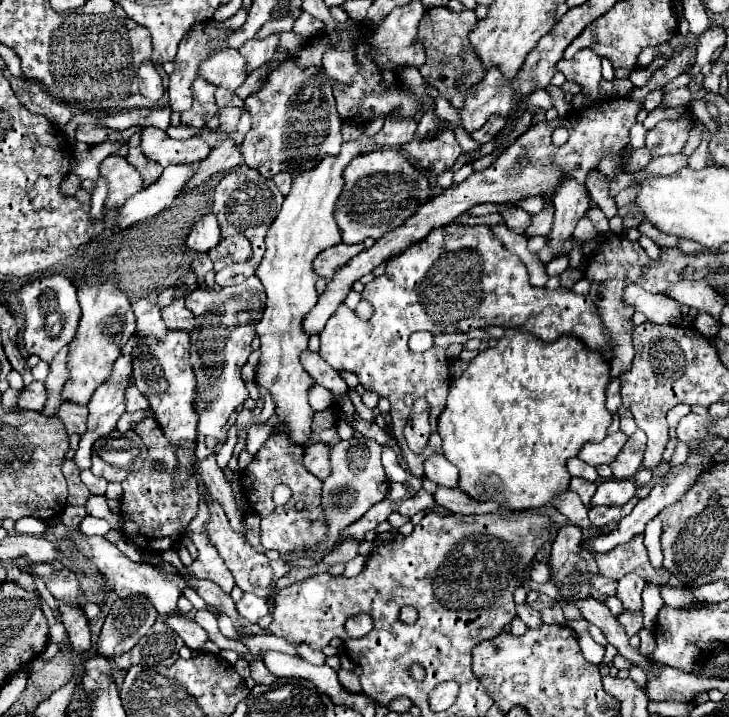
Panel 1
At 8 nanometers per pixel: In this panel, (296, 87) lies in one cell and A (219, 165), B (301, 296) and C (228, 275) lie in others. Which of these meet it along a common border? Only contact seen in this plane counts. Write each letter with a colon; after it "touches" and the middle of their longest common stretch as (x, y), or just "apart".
A: touches (240, 151)
B: touches (320, 160)
C: touches (258, 172)

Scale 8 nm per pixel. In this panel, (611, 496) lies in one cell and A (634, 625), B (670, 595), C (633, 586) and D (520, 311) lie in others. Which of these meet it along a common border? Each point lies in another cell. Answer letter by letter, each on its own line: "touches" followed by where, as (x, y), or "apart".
A: apart
B: apart
C: apart
D: apart

